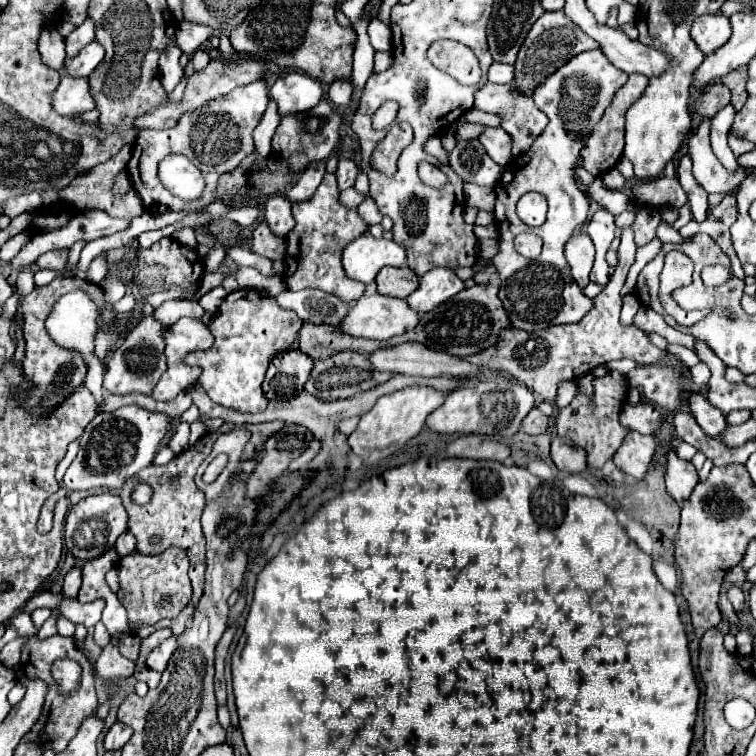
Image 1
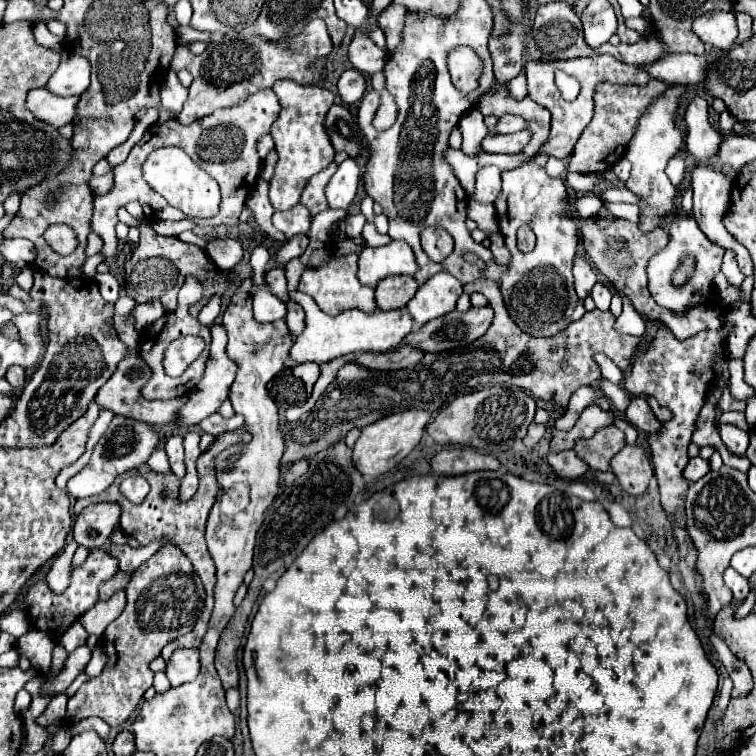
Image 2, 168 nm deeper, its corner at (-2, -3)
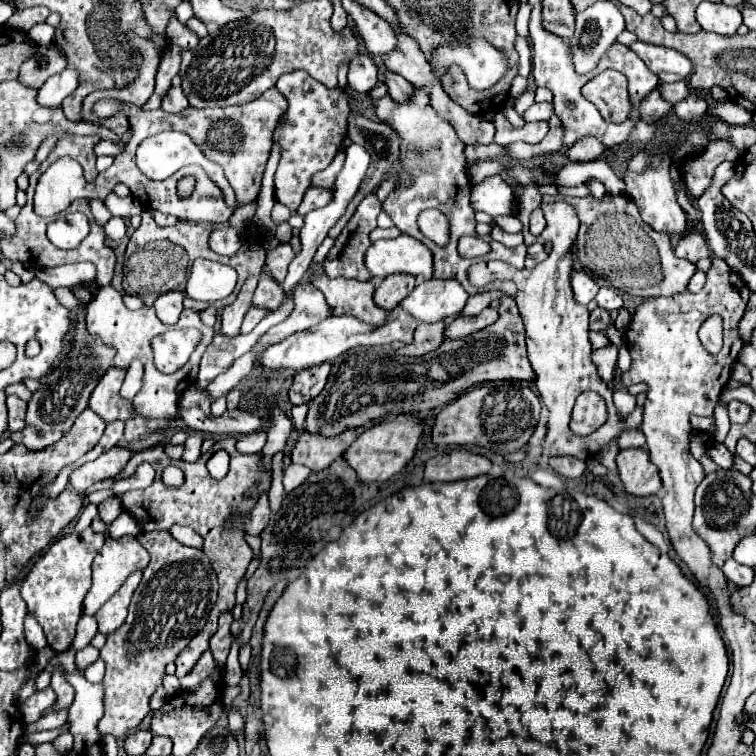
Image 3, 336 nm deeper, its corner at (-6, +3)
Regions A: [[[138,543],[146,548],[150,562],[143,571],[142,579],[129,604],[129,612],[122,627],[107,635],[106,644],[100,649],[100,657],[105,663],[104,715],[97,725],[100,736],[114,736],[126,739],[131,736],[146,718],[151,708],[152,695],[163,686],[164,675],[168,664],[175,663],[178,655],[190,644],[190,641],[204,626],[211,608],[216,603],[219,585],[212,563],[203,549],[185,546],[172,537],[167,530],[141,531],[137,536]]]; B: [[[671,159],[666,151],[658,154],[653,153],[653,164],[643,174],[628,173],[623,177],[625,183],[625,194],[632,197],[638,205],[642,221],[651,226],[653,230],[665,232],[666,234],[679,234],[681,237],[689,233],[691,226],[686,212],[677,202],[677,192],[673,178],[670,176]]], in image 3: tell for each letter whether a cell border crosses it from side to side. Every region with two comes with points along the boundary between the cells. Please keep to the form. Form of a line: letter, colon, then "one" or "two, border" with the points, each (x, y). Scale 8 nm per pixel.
A: one
B: one

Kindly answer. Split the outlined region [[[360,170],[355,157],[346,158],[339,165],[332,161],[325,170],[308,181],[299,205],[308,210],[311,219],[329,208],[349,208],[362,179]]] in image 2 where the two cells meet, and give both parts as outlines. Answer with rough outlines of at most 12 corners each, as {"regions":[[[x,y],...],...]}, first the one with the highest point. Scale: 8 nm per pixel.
{"regions":[[[355,157],[338,165],[326,186],[329,208],[347,209],[361,169]],[[332,161],[308,181],[299,205],[311,219],[329,210],[325,190],[337,168]]]}

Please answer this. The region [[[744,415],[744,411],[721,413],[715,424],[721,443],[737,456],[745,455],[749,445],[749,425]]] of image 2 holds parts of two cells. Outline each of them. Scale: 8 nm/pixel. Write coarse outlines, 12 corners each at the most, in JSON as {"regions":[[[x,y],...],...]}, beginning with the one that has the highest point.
{"regions":[[[744,411],[721,413],[717,423],[749,431]],[[715,424],[721,443],[743,456],[749,445],[749,431],[732,424]]]}

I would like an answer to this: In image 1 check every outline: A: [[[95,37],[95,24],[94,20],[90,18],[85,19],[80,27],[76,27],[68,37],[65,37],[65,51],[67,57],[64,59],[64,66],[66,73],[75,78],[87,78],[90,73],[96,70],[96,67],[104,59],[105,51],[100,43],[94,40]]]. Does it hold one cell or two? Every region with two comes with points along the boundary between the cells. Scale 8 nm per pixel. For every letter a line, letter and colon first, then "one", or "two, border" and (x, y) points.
A: two, border (94, 40), (87, 42), (75, 54), (67, 56)

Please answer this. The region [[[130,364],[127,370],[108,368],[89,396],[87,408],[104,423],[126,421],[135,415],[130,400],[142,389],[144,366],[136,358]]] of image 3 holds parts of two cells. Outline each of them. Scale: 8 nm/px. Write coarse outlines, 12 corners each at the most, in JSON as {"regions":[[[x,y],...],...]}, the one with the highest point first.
{"regions":[[[135,358],[119,392],[133,400],[143,386],[144,366]],[[108,368],[87,408],[104,423],[135,415],[119,394],[127,370]]]}

